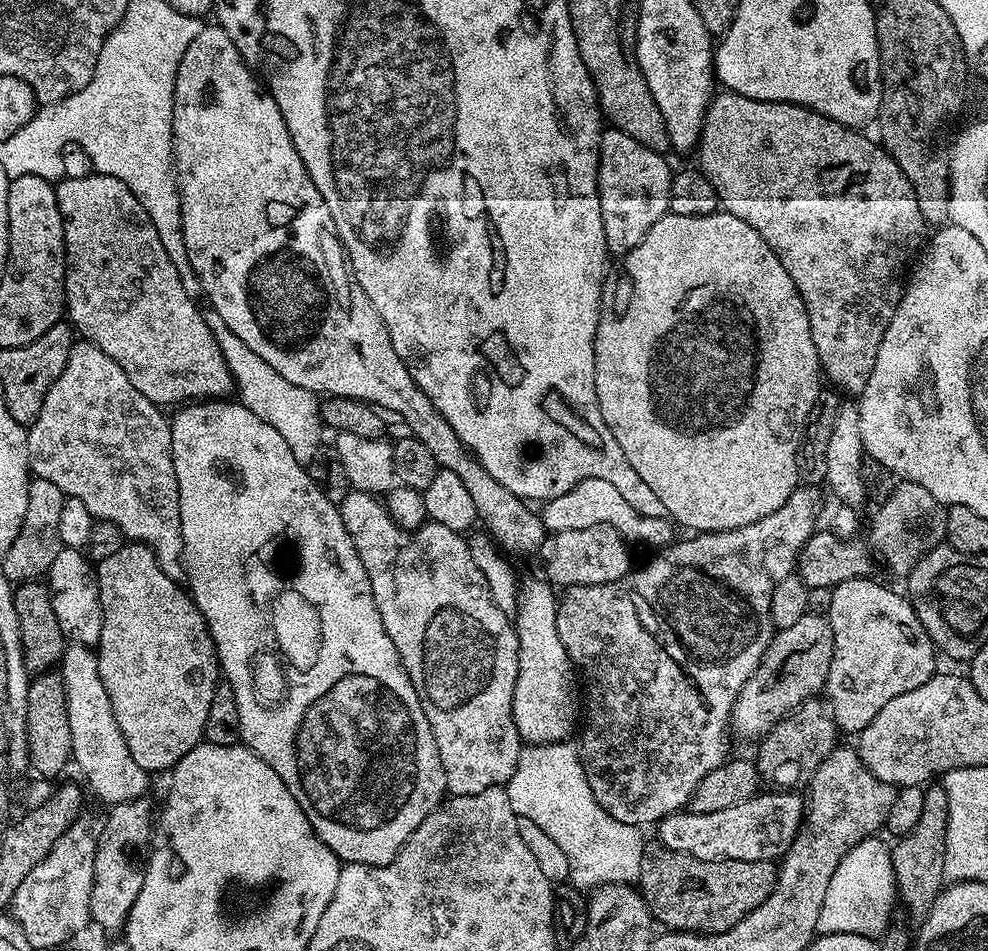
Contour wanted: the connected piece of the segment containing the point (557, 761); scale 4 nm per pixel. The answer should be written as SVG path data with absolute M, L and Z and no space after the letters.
M529 744L521 751L518 766L508 779L506 791L510 806L520 818L530 818L562 849L568 863L568 880L581 890L602 884L631 885L640 879L646 839L639 827L610 818L594 798L586 782L577 745Z

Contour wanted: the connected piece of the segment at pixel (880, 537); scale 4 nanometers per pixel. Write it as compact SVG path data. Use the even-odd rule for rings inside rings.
M909 480L897 483L890 498L877 508L880 509L872 516L872 544L884 555L890 571L911 573L925 556L945 543L948 510L930 490Z

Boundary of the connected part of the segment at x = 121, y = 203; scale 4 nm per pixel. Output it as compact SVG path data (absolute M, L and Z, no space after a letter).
M93 171L92 175L86 178L63 178L55 185L55 190L58 198L58 210L62 214L64 223L64 306L67 319L73 329L79 335L81 332L84 335L81 337L87 343L98 346L98 350L102 350L102 354L110 354L110 358L114 358L114 362L118 362L118 366L122 366L122 370L126 370L126 378L130 378L134 390L138 390L138 394L146 394L146 398L150 398L150 402L154 402L158 406L176 403L179 405L181 402L200 402L205 398L227 397L224 395L228 391L231 393L234 385L230 370L226 366L226 358L222 354L210 326L206 326L204 312L196 309L197 301L190 299L186 290L182 290L182 278L178 278L178 270L174 270L174 262L170 262L170 258L166 255L166 250L162 247L162 238L158 238L158 230L154 230L154 222L150 222L150 214L146 214L142 202L138 202L138 198L134 198L130 186L126 186L126 182L118 182L118 178L110 178L106 174Z

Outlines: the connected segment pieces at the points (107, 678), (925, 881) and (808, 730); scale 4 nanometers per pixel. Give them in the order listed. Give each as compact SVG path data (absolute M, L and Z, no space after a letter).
M126 542L118 550L118 554L110 554L110 558L99 561L95 565L96 581L98 582L98 594L102 602L102 634L98 645L98 674L102 678L102 686L106 686L106 694L110 696L110 706L114 710L114 718L117 720L117 728L125 738L125 744L130 750L130 756L145 772L167 773L177 762L190 751L194 745L204 740L204 727L206 726L206 714L210 710L210 702L214 698L214 690L222 673L216 659L216 648L212 644L212 635L208 633L208 623L193 602L191 595L183 587L176 585L177 581L168 576L158 566L156 556L144 544Z
M932 782L924 788L922 798L922 814L918 817L918 823L910 834L899 837L891 845L892 873L896 879L896 891L899 903L904 903L904 908L916 919L916 922L923 921L924 917L930 914L934 902L946 887L944 879L944 863L946 862L946 826L948 825L948 799L943 783Z
M823 699L803 700L793 712L779 720L759 741L760 753L754 756L754 763L761 781L780 790L795 789L800 779L811 777L818 765L837 747L838 729L832 721L827 703Z

